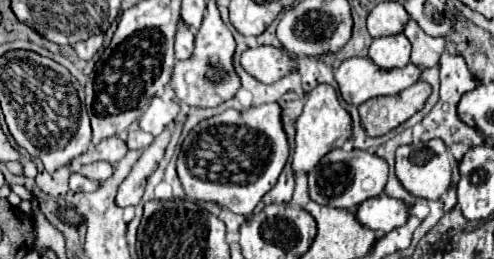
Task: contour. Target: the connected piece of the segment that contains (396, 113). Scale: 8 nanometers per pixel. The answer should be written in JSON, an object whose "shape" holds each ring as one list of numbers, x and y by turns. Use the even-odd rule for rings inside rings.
{"shape":[[418,80,400,94,370,98,368,102,358,106,364,130,368,132,368,136,382,136,394,130,412,114,422,110,430,94,432,86,424,80]]}

